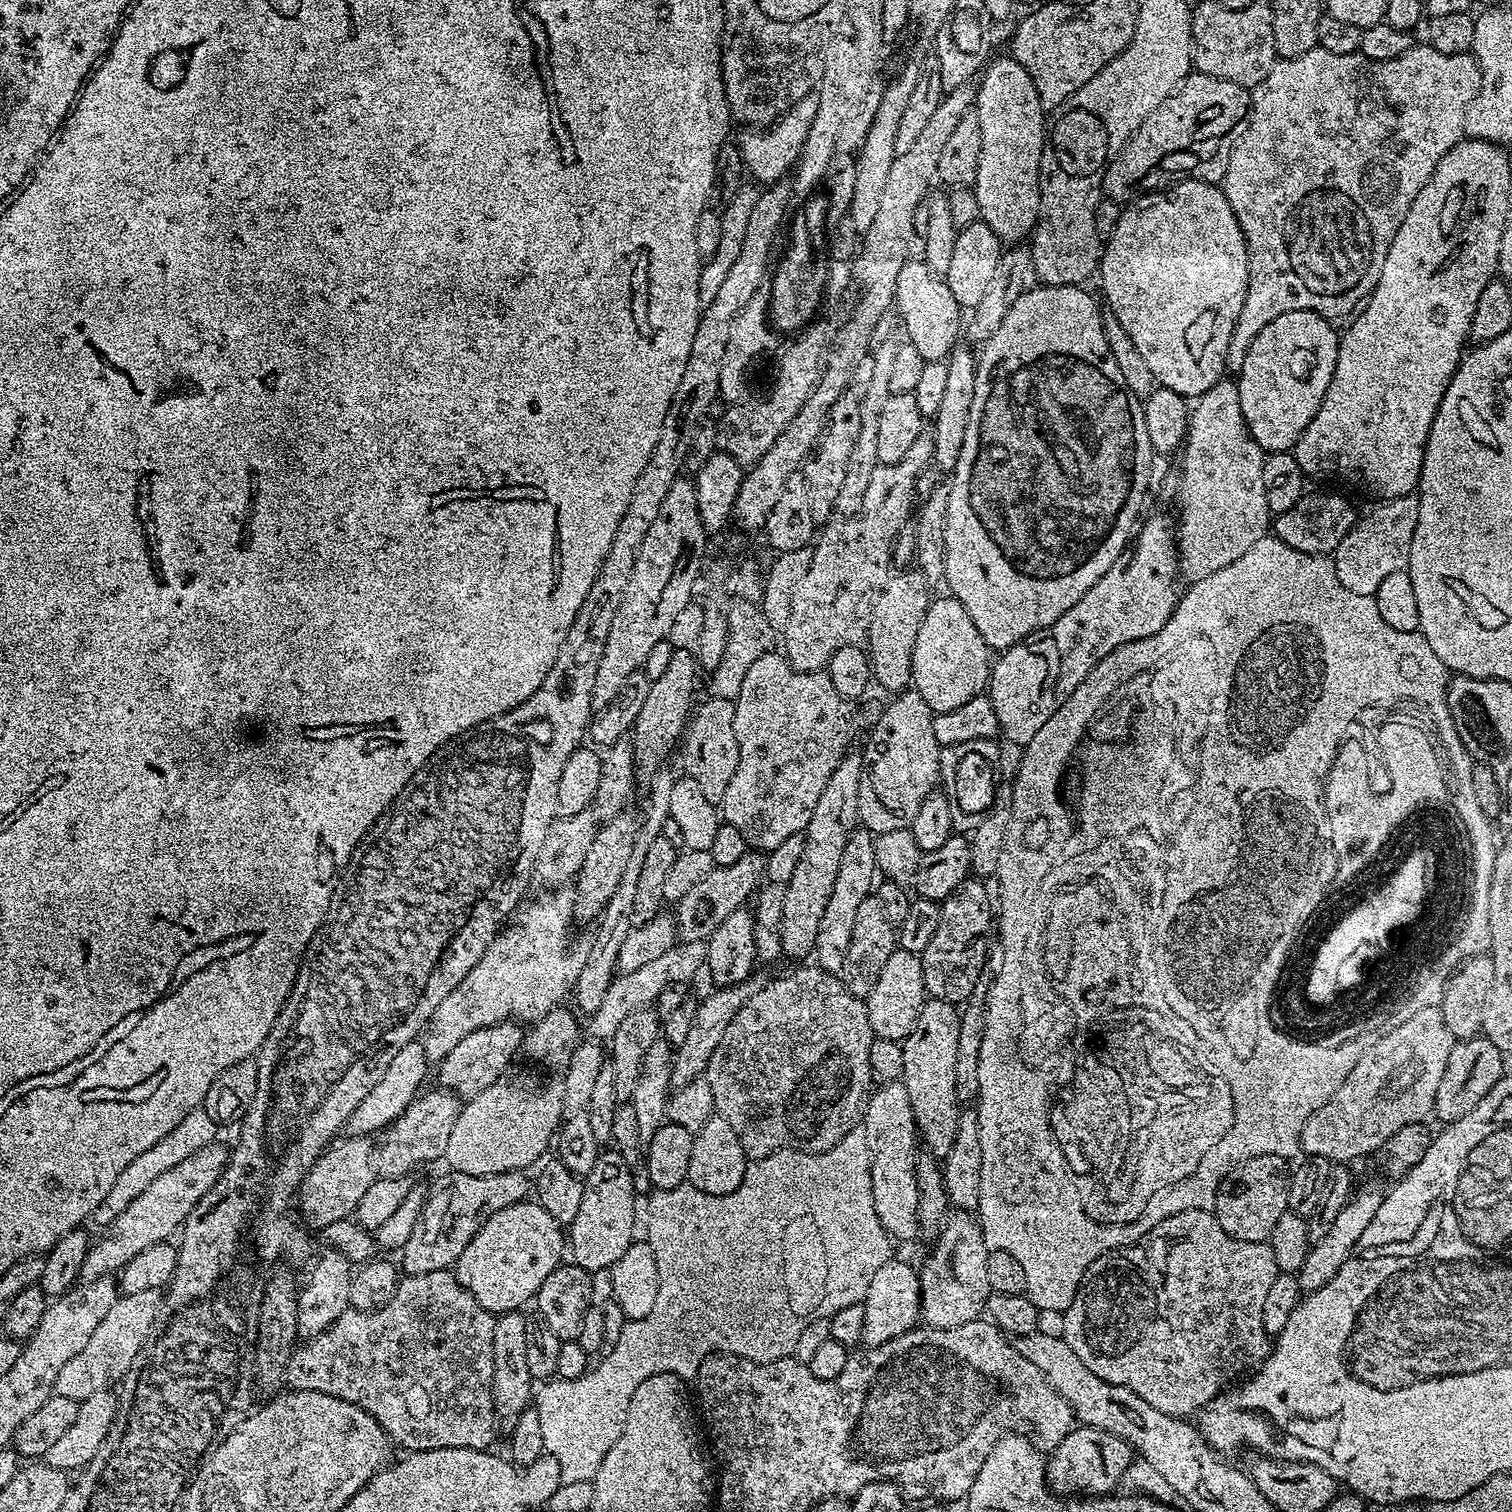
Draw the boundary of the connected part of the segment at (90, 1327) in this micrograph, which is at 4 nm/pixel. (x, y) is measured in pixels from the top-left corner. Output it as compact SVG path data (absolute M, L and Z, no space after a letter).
M113 1275L79 1281L49 1305L35 1334L25 1341L22 1349L28 1356L60 1356L60 1360L68 1362L89 1344L98 1322L117 1299L118 1284Z

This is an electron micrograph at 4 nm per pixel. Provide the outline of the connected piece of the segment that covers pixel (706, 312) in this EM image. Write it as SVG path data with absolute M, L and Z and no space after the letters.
M776 182L759 193L754 210L750 210L750 223L746 225L746 234L742 238L738 258L734 258L734 266L730 266L718 294L714 294L709 304L703 305L698 330L694 330L694 346L690 346L690 359L686 362L682 382L678 382L678 390L670 402L670 410L666 410L666 418L662 422L662 434L658 434L658 442L646 466L642 466L642 474L638 474L634 482L630 502L618 522L618 530L614 530L614 542L578 614L586 610L586 602L598 602L596 606L604 606L602 602L619 602L622 598L622 590L634 566L636 548L642 546L642 538L646 538L646 530L650 530L650 522L654 522L654 514L658 514L658 510L662 507L662 498L666 498L670 486L681 475L684 455L687 453L687 448L692 445L693 435L700 424L698 423L700 415L707 410L708 403L721 391L719 374L722 354L725 353L726 342L729 341L730 324L737 317L742 306L749 301L750 296L762 287L769 275L768 255L771 254L772 243L775 242L776 235L784 224L784 215L788 212L788 200L790 201L789 185Z

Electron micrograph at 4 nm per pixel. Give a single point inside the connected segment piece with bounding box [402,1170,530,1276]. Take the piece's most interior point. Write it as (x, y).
(453, 1214)

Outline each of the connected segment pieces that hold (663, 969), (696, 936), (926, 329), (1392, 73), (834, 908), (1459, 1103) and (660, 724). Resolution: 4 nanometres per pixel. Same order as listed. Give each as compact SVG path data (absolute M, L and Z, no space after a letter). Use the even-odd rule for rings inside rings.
M675 946L666 952L661 952L654 962L639 967L638 970L617 975L607 986L600 1005L587 1019L588 1030L593 1039L610 1040L617 1032L617 1026L623 1018L638 1008L647 1007L654 996L654 988L661 988L680 982L689 983L691 977L701 968L707 959L707 949L702 946Z
M756 850L749 851L742 858L738 858L736 864L713 867L712 871L707 872L699 882L690 886L690 890L686 890L686 894L682 894L680 900L675 901L676 928L680 931L679 939L684 939L681 940L684 942L707 941L712 931L722 922L726 922L726 918L730 918L734 910L743 908L749 903L748 895L752 891L753 893L757 891L756 883L759 882L760 876L762 880L765 868L765 857Z
M912 258L902 266L902 271L898 274L894 312L900 315L900 320L904 323L907 343L913 344L926 362L944 360L961 339L961 306L954 302L954 294L950 294L947 279L929 270L923 259Z
M1417 43L1400 57L1394 58L1394 62L1382 61L1382 74L1386 74L1388 80L1368 80L1368 64L1358 64L1360 55L1359 51L1331 53L1328 56L1312 56L1307 52L1289 60L1280 58L1270 70L1270 74L1266 74L1266 78L1262 78L1262 82L1251 89L1252 115L1248 117L1248 128L1244 131L1244 137L1233 148L1228 166L1222 172L1223 187L1226 189L1228 201L1235 207L1236 216L1244 225L1244 237L1250 253L1248 293L1244 299L1242 314L1238 314L1238 322L1234 326L1234 334L1228 347L1226 368L1229 373L1239 373L1242 362L1254 338L1258 338L1262 326L1270 326L1270 322L1274 322L1274 318L1279 318L1281 314L1306 310L1317 312L1320 316L1337 318L1336 316L1344 316L1347 312L1355 313L1367 301L1382 274L1390 242L1394 242L1394 234L1398 226L1402 226L1414 198L1418 198L1422 186L1430 182L1438 162L1442 162L1444 155L1459 144L1464 136L1463 119L1466 116L1466 108L1478 95L1479 86L1482 84L1482 70L1472 54L1438 54L1438 50L1434 50L1431 44Z
M857 830L848 836L842 849L842 862L838 862L838 878L830 890L826 910L822 910L822 922L818 922L818 934L814 949L815 963L829 974L839 973L842 958L850 946L850 934L854 934L854 918L858 918L858 905L873 891L874 879L878 876L874 854L874 836L867 830Z
M1481 1034L1472 1036L1469 1040L1457 1040L1450 1050L1450 1062L1446 1062L1446 1070L1442 1074L1442 1082L1438 1082L1438 1094L1434 1098L1432 1112L1441 1120L1441 1125L1447 1126L1458 1118L1466 1118L1503 1076L1502 1062L1505 1053L1494 1046L1487 1036Z
M677 647L672 653L670 664L662 674L662 678L651 681L649 692L641 702L636 720L631 724L630 743L636 758L636 767L641 773L652 774L661 767L672 746L677 745L683 735L693 707L692 695L696 692L696 672L698 665L695 655L684 648ZM689 707L689 708L688 708ZM660 764L660 765L659 765Z

